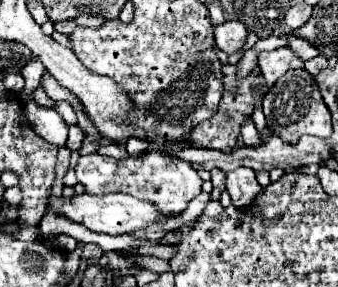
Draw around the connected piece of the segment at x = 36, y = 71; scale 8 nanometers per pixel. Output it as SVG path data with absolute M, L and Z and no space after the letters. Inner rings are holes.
M32 55L32 59L24 65L24 69L22 69L20 73L22 73L24 81L26 81L26 87L24 87L24 91L20 93L20 97L24 99L24 103L28 103L32 91L40 85L40 79L42 79L44 67L42 67L42 63L38 63L38 59L34 59L34 55Z

